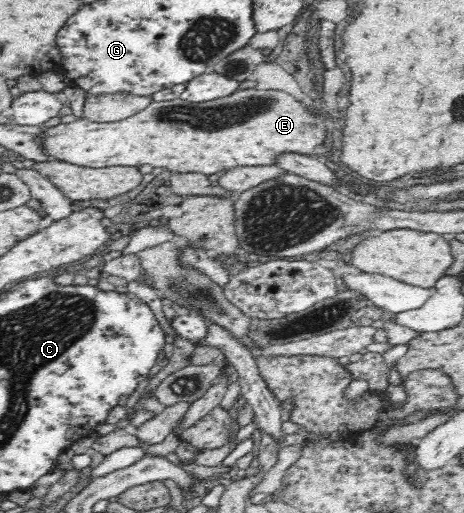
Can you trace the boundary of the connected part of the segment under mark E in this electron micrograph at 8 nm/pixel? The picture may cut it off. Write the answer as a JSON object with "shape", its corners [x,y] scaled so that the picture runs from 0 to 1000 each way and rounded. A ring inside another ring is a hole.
{"shape":[[[515,175],[494,189],[442,201],[420,201],[381,191],[356,199],[325,197],[321,207],[278,230],[248,238],[196,238],[190,230],[164,230],[157,238],[127,240],[91,250],[82,285],[110,312],[144,316],[192,329],[244,324],[317,324],[356,327],[377,337],[431,337],[468,345],[502,324],[580,324],[610,296],[670,304],[675,288],[700,269],[698,220],[662,222],[644,199],[601,175]]]}

